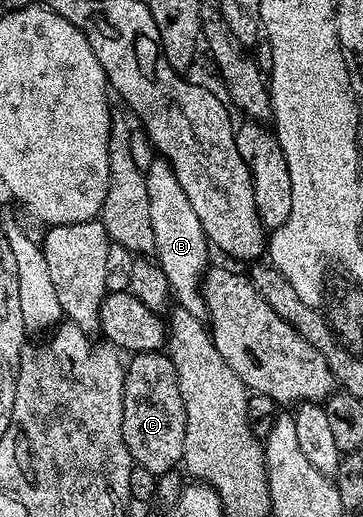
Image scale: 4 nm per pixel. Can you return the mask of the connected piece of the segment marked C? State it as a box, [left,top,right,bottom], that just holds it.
[122,350,186,476]

